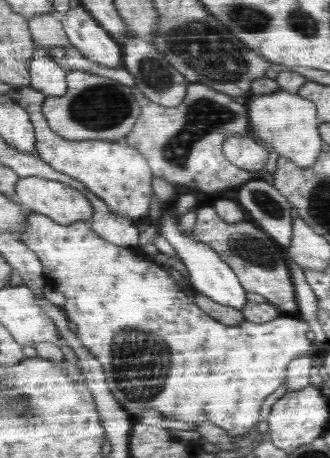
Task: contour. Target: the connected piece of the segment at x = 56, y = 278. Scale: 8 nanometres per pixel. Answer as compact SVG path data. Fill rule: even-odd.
M27 211L29 211L29 220L27 220L29 223L26 224L26 230L17 238L37 254L49 282L65 295L66 299L62 310L66 313L68 320L77 325L77 333L75 334L81 339L83 346L102 364L111 394L117 398L117 402L131 414L133 419L137 419L145 410L157 410L157 412L163 412L167 418L173 418L173 420L183 420L183 422L193 422L194 424L213 423L224 428L234 439L250 432L251 426L257 424L259 410L261 410L265 398L286 382L286 370L289 364L298 356L310 354L312 350L313 344L307 338L307 331L310 330L309 324L297 315L280 314L275 320L263 324L255 324L245 318L237 326L225 326L225 324L213 320L214 317L199 308L194 300L193 291L181 287L166 269L154 262L147 254L141 254L133 247L121 247L103 240L96 232L91 230L86 221L62 225L58 221L51 220L43 213Z

